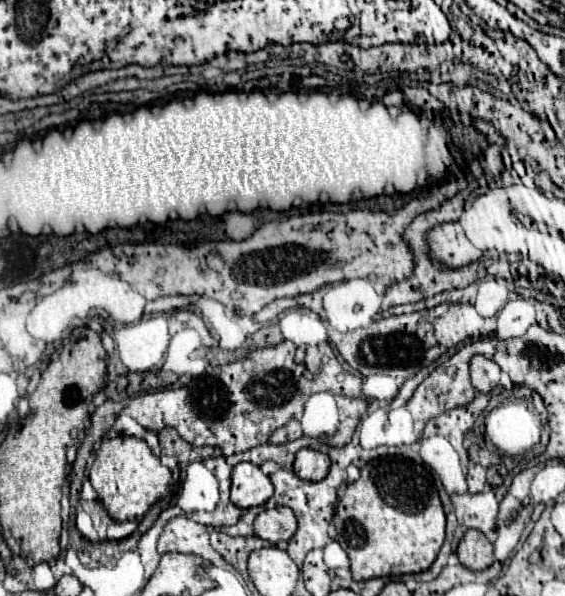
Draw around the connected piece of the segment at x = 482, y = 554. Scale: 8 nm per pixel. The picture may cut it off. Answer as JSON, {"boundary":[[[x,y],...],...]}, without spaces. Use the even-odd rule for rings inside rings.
{"boundary":[[[468,530],[456,550],[460,564],[468,570],[486,570],[494,562],[492,544],[478,530]]]}

